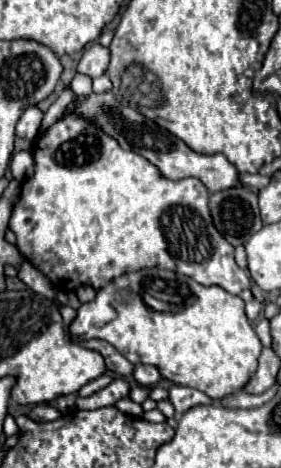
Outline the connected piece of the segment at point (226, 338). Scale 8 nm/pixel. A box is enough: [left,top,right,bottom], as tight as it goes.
[68,267,262,401]

